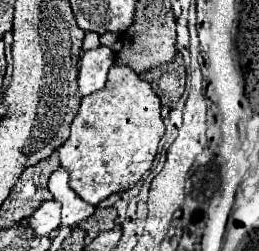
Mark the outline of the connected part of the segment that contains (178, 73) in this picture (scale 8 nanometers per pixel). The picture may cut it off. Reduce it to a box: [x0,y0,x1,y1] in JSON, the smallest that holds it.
[142,53,184,109]

